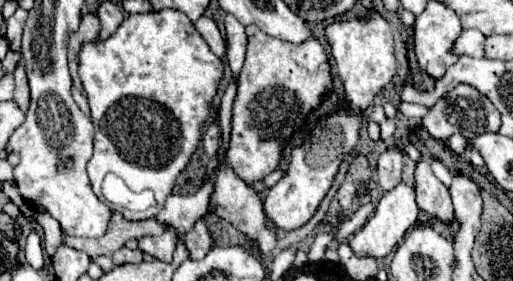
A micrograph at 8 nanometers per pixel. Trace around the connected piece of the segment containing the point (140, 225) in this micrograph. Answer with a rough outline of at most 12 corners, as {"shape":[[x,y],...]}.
{"shape":[[114,211],[98,239],[66,237],[64,243],[88,257],[112,255],[128,239],[162,235],[158,219],[128,221]]}

